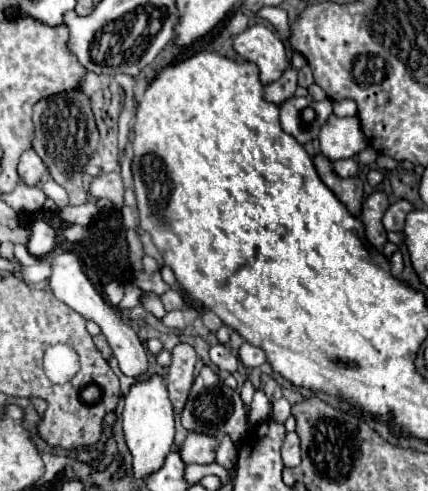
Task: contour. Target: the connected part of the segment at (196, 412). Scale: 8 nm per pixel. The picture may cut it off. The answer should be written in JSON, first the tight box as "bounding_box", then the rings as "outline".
{"bounding_box":[177,366,249,442],"outline":[[[211,366],[201,368],[199,376],[195,378],[195,382],[191,386],[187,404],[177,414],[179,414],[185,430],[197,432],[197,434],[207,434],[207,436],[213,436],[219,440],[223,436],[229,436],[233,442],[237,442],[249,432],[249,406],[243,402],[243,398],[237,390],[227,388],[223,384],[219,374]]]}

